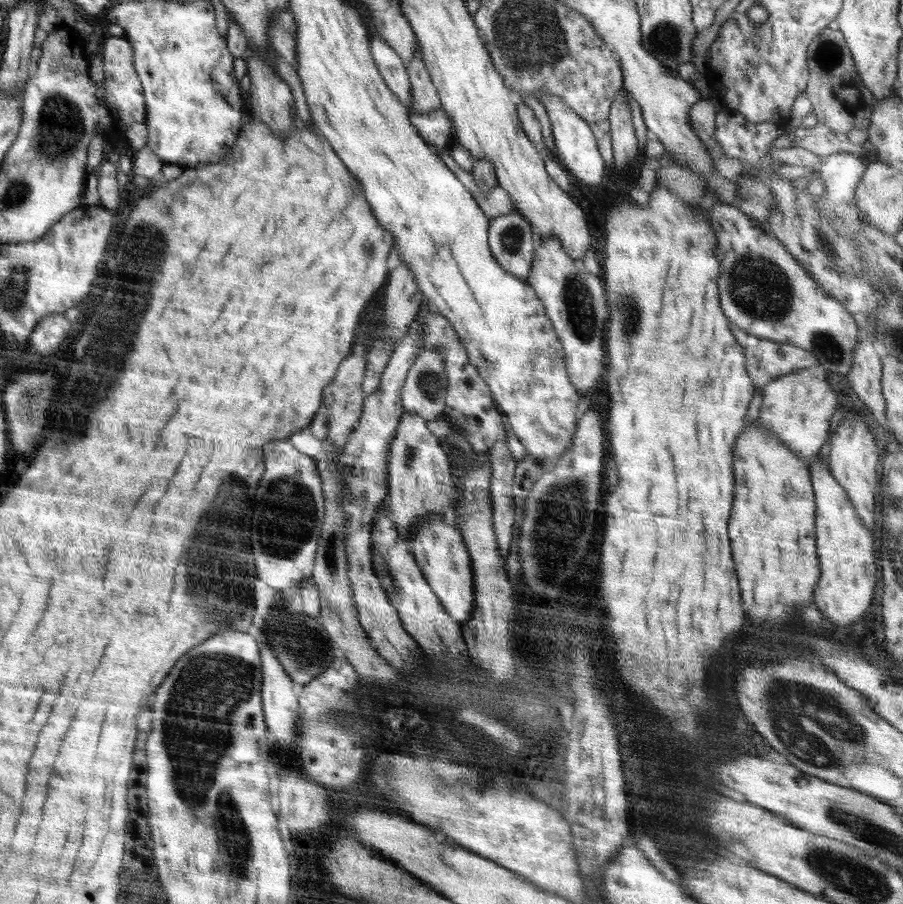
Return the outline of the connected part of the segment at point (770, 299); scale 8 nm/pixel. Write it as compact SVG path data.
M718 201L710 208L709 216L710 228L716 236L714 256L720 262L716 286L720 294L722 312L729 322L748 335L790 343L792 346L807 350L814 355L816 363L822 366L824 371L848 377L853 368L854 348L860 336L858 325L844 304L828 296L772 234L764 232L738 208L720 204Z

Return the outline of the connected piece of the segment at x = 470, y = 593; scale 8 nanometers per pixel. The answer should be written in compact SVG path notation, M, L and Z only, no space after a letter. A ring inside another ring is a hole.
M428 516L414 536L407 541L411 554L420 567L428 586L436 593L446 612L462 626L470 620L474 610L474 573L472 573L472 559L464 544L460 530L445 524L444 518Z

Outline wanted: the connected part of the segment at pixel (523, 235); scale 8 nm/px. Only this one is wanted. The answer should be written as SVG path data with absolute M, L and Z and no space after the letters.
M514 212L490 219L488 244L498 264L525 280L534 262L538 240L532 226Z

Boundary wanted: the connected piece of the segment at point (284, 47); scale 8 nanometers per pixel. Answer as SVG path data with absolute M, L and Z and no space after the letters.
M288 9L280 10L275 15L269 31L270 43L276 56L288 62L292 68L298 68L298 59L296 59L296 34L297 23Z

